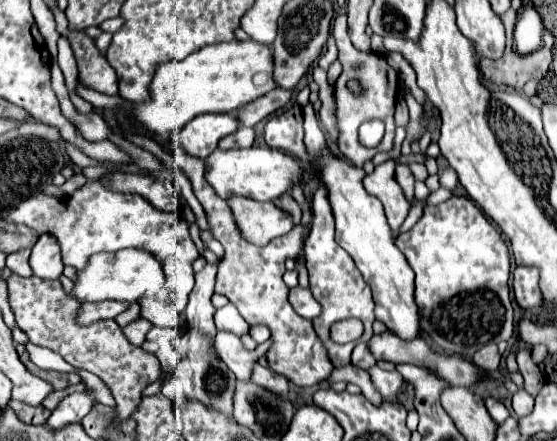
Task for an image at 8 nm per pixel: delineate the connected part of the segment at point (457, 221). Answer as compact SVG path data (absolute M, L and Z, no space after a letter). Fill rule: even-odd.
M452 197L450 201L444 201L440 205L426 205L422 217L418 219L418 223L410 231L398 235L396 245L406 255L410 267L416 273L416 293L414 293L414 297L416 297L416 305L420 307L420 325L434 339L434 343L438 347L442 347L446 353L456 353L456 355L472 357L476 353L476 349L484 347L490 341L498 343L498 341L508 341L508 339L514 337L514 309L512 309L512 303L510 303L510 290L508 286L510 278L510 252L506 243L504 243L504 239L502 239L502 235L496 231L496 227L484 217L484 213L468 197Z

